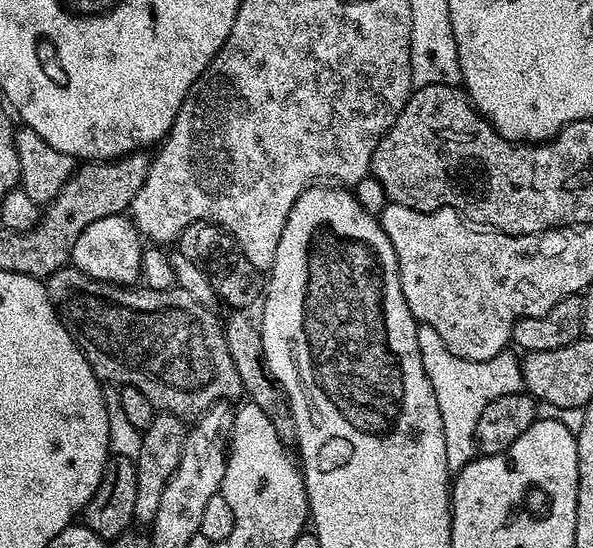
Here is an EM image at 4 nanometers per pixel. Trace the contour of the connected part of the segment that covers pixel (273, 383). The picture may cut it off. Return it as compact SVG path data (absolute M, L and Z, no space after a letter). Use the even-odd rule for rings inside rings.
M230 311L224 317L222 330L228 343L228 353L232 355L232 363L236 363L236 371L240 374L240 383L242 384L243 394L253 404L268 415L272 427L276 427L276 435L279 441L283 443L297 442L296 423L290 410L290 400L286 397L282 385L270 373L270 368L266 365L266 356L264 355L264 343L262 342L261 328L249 316L246 311Z

